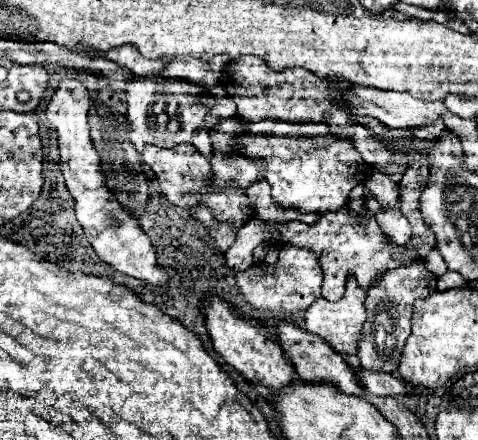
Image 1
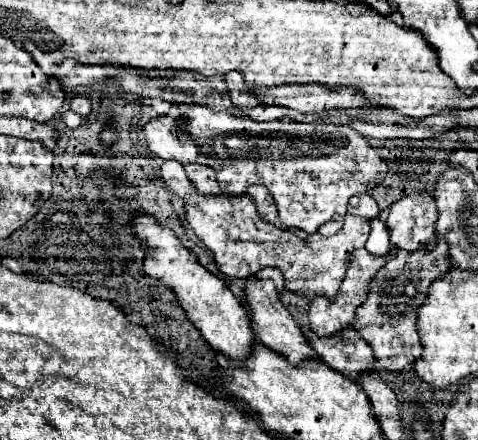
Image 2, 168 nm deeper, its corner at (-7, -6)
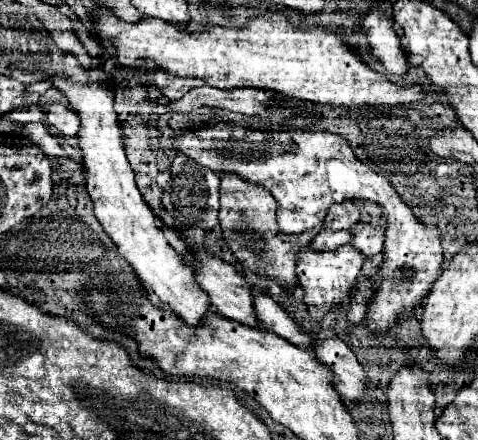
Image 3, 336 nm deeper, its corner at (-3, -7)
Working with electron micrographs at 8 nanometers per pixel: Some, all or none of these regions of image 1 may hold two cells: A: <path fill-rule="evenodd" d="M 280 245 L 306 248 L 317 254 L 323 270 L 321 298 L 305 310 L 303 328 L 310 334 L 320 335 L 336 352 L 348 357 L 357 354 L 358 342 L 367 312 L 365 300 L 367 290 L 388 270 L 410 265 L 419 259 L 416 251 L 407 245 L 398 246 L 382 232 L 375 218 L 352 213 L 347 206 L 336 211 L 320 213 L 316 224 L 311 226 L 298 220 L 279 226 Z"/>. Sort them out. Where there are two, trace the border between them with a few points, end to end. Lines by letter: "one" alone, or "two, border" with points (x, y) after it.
A: two, border (366, 290), (350, 275), (344, 285), (343, 294), (337, 300), (329, 301), (321, 297)

